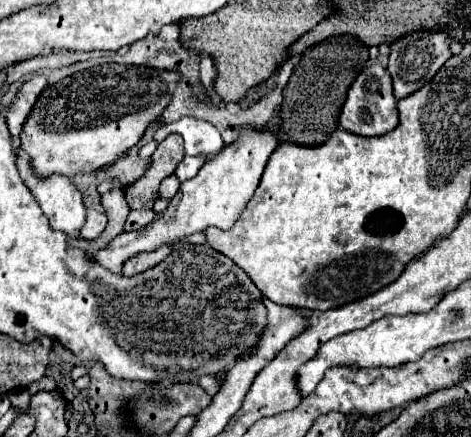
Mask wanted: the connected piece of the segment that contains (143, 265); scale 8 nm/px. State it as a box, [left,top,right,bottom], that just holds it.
[123,245,171,277]

